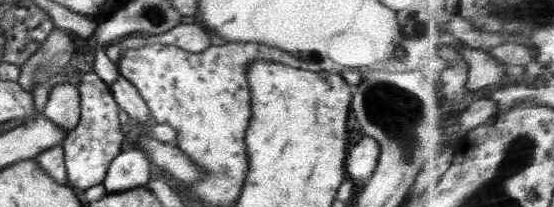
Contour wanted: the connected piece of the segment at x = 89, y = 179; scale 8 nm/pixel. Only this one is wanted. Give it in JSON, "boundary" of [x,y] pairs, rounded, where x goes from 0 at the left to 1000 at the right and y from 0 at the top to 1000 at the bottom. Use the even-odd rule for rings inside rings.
{"boundary":[[[171,348],[150,357],[137,425],[146,483],[143,599],[117,652],[110,700],[117,725],[121,894],[157,918],[184,889],[200,778],[220,729],[224,643],[213,580],[217,512],[208,493],[200,430]]]}

